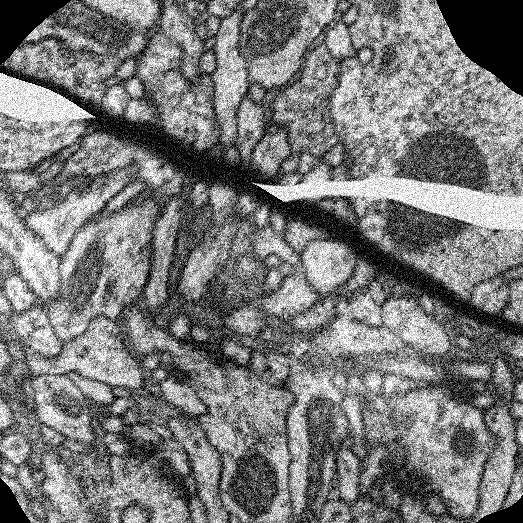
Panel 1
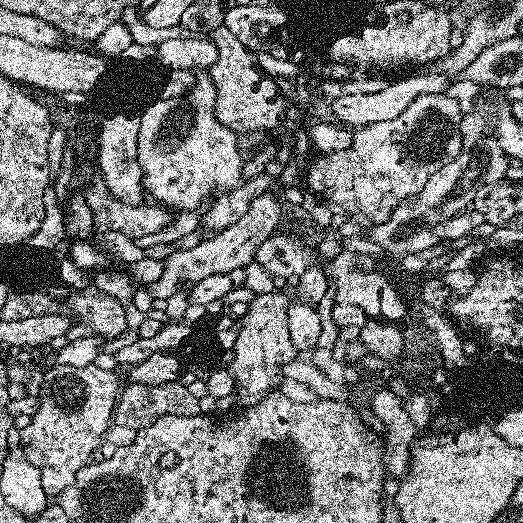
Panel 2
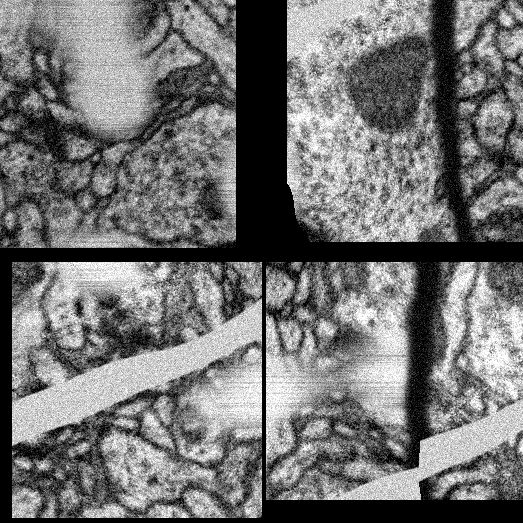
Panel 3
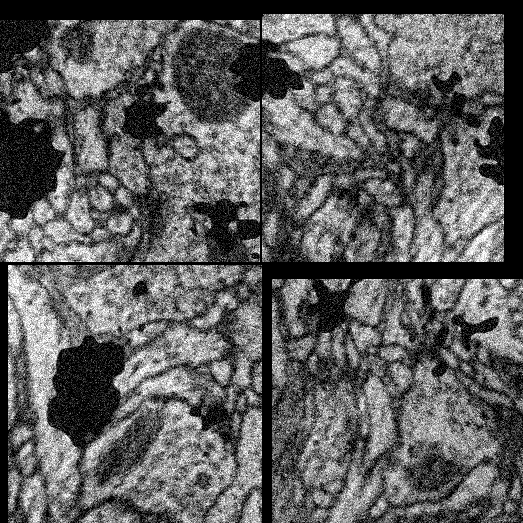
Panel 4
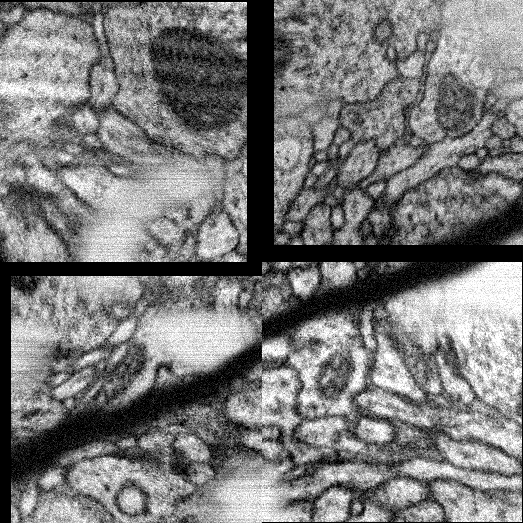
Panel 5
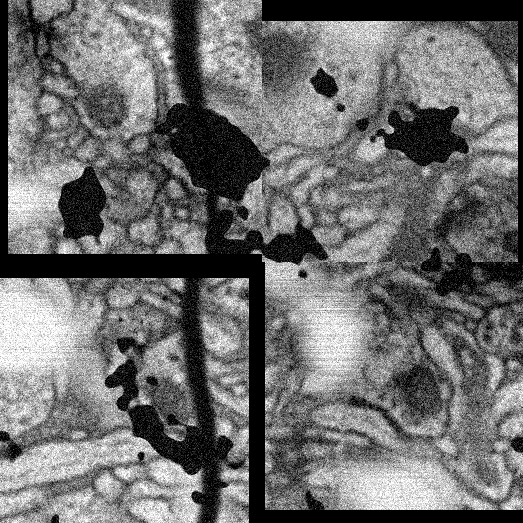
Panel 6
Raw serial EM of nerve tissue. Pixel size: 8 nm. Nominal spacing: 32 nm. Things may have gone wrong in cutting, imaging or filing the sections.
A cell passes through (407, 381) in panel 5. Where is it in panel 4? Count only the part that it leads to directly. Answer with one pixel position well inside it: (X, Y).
(177, 383)

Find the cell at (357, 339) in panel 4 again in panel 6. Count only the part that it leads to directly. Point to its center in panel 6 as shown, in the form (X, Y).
(243, 443)

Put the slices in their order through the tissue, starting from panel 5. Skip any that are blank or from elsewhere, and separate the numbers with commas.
5, 1, 3, 2, 6, 4

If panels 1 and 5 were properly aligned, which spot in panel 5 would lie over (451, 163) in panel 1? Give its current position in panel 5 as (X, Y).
(192, 58)

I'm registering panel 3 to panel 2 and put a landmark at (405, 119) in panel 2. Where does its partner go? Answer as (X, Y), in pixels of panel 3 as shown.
(37, 292)

